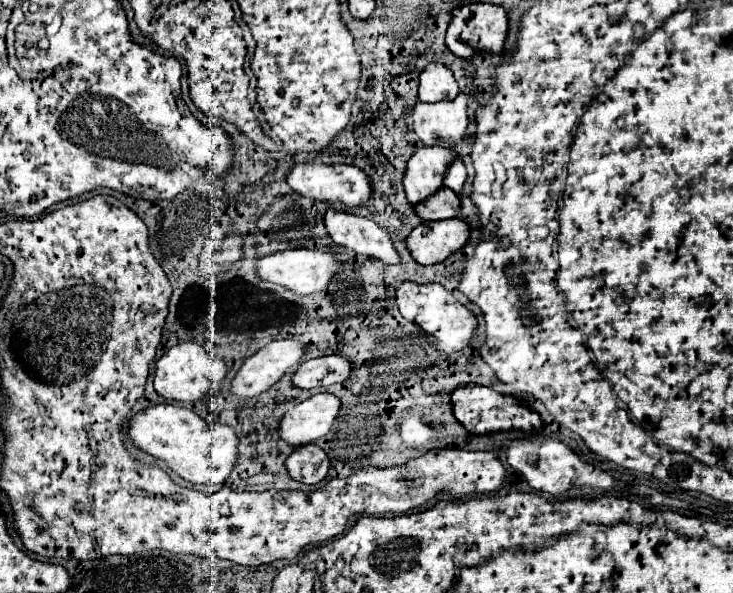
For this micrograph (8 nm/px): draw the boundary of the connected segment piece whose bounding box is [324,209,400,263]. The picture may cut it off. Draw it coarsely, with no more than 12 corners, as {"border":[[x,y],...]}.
{"border":[[328,209],[336,245],[398,263],[388,233],[366,217]]}

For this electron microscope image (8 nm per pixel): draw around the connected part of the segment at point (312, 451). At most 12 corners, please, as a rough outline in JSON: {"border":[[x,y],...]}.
{"border":[[312,443],[286,459],[290,477],[306,485],[328,475],[328,455]]}

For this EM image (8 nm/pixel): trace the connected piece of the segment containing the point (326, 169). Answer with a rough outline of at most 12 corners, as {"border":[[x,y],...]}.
{"border":[[300,163],[286,181],[296,193],[348,207],[372,195],[354,165]]}

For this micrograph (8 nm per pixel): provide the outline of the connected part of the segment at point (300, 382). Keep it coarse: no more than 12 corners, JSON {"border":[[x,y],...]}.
{"border":[[340,355],[304,361],[292,377],[298,389],[346,381],[350,363]]}

